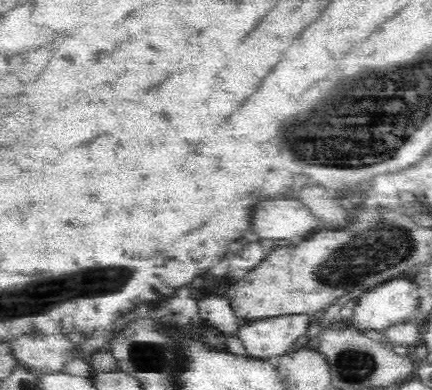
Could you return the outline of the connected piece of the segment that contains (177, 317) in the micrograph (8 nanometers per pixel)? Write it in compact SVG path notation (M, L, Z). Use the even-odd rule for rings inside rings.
M169 298L166 302L159 304L160 308L154 308L158 319L168 321L178 326L193 326L198 328L200 324L205 325L199 315L198 303L193 298Z

